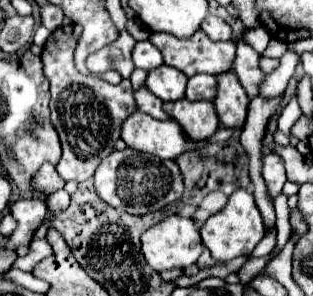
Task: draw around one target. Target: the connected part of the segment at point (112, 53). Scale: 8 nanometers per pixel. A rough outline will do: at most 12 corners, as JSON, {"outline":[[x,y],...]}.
{"outline":[[124,29],[114,43],[88,57],[92,73],[132,75],[134,39]]}

